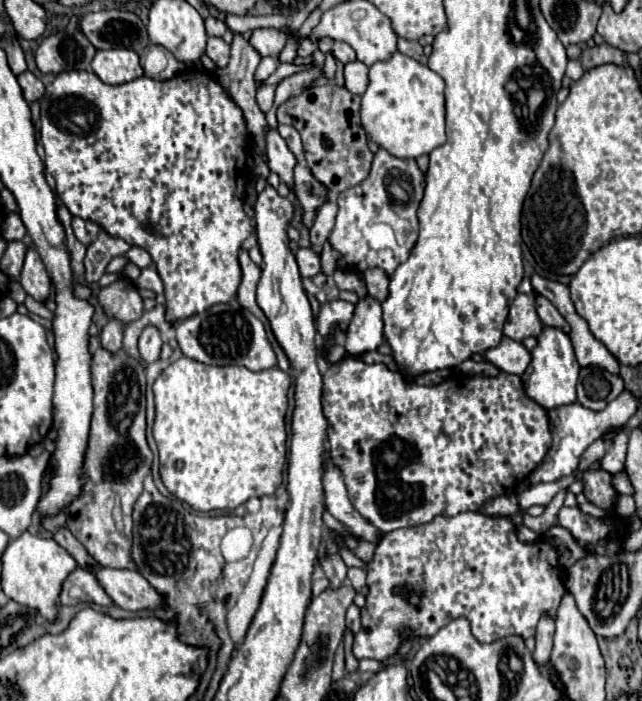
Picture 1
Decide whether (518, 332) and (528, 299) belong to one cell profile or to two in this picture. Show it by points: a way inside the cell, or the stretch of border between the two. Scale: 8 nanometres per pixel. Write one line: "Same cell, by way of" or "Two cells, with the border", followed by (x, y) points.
Same cell, by way of (523, 316)

